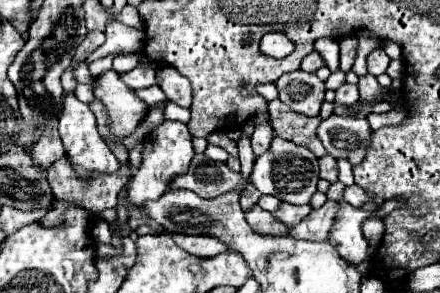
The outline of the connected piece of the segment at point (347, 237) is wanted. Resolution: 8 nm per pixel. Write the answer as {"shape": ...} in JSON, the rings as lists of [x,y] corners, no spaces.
{"shape":[[[343,199],[339,203],[343,203],[343,211],[339,213],[339,219],[335,223],[329,241],[345,261],[361,263],[367,259],[367,249],[369,249],[369,241],[363,235],[363,223],[373,213],[357,209],[345,203]]]}

